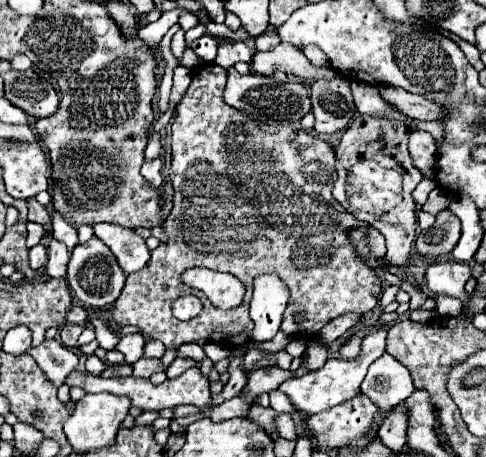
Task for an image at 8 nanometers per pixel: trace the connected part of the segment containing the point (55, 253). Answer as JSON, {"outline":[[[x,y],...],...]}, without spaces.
{"outline":[[[54,238],[50,240],[48,246],[48,264],[46,264],[46,274],[50,278],[64,278],[66,276],[66,266],[68,266],[68,250],[66,246],[62,246],[62,242],[54,242]]]}

